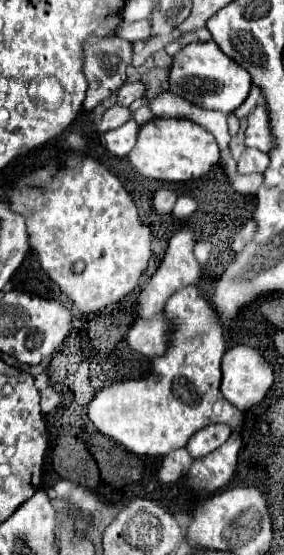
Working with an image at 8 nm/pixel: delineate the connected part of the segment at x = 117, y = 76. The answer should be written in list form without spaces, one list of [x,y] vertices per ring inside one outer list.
[[[89,36],[83,42],[83,74],[89,84],[85,94],[87,110],[93,110],[101,100],[105,100],[109,94],[113,94],[117,88],[123,86],[129,64],[131,64],[131,42],[119,36]]]

